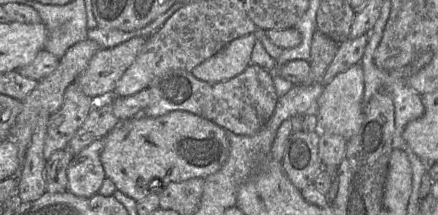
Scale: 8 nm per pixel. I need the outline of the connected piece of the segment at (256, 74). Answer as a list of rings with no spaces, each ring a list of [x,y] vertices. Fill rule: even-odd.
[[[252,63],[239,75],[217,83],[201,81],[192,72],[184,70],[168,71],[155,78],[146,89],[150,93],[150,103],[142,114],[146,117],[157,117],[172,111],[187,111],[214,122],[228,132],[245,136],[255,134],[266,124],[278,100],[271,72]]]

